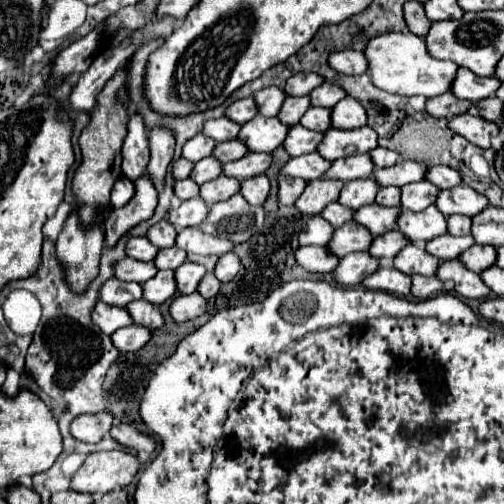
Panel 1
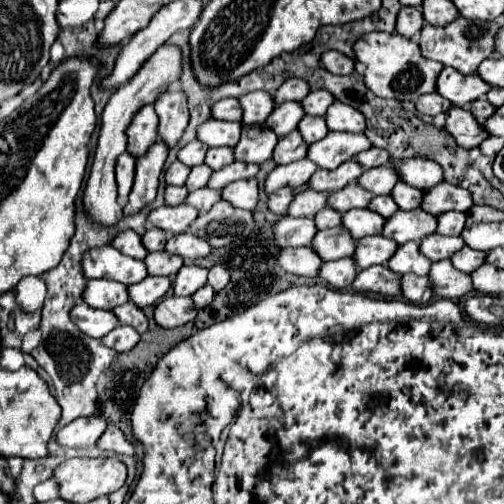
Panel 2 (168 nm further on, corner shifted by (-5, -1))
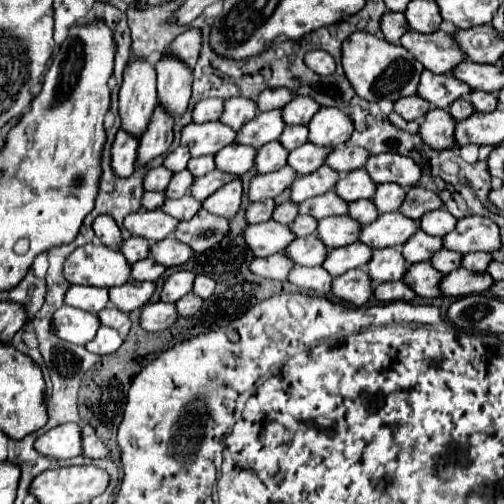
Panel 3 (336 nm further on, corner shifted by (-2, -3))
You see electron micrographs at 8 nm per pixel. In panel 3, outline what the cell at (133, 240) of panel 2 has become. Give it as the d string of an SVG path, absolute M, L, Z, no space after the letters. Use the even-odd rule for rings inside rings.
M98 215L92 223L92 229L94 229L94 233L102 245L120 247L120 243L122 243L120 227L116 225L116 221L110 215Z

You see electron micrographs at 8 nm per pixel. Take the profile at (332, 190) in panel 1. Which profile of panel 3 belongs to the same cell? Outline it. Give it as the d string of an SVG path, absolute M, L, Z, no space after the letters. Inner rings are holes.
M286 201L274 209L272 219L278 223L284 223L284 225L290 225L296 219L296 215L298 215L298 205L292 201Z

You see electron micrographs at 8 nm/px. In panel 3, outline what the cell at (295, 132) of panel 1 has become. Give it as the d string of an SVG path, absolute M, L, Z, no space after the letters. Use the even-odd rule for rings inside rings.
M270 141L268 145L256 149L254 169L258 173L270 173L270 171L276 171L276 169L284 167L286 159L288 159L288 151L278 141Z

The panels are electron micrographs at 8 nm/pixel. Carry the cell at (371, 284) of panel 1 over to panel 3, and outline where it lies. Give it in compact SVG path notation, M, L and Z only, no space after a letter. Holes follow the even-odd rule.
M352 269L352 271L336 277L332 281L332 289L330 289L330 293L336 299L340 299L348 305L354 305L354 307L366 305L372 299L372 291L374 291L374 285L364 269Z

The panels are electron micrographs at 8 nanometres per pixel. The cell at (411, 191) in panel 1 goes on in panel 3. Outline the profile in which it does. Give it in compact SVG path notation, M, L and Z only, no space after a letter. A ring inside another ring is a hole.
M376 185L376 193L374 193L374 205L378 209L378 213L388 213L388 211L398 211L398 207L402 205L406 197L406 189L400 185Z

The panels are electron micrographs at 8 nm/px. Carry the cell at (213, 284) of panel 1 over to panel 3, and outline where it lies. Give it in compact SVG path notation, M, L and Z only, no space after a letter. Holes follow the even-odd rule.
M188 293L188 295L184 295L180 301L176 301L176 309L178 309L178 315L180 315L180 317L190 317L190 315L194 315L194 313L200 309L200 305L202 305L202 299L196 297L194 293Z

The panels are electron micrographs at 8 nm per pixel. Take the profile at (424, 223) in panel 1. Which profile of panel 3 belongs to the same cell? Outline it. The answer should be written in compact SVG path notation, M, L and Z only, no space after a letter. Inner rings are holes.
M382 213L378 219L366 227L360 229L358 241L366 243L372 249L382 249L382 247L402 247L408 237L416 233L418 225L416 221L404 217L402 213Z

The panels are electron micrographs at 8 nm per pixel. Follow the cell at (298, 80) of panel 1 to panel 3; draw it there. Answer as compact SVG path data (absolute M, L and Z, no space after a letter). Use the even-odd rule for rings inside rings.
M264 89L258 99L258 111L272 111L272 109L282 109L288 101L292 99L292 93L288 89Z

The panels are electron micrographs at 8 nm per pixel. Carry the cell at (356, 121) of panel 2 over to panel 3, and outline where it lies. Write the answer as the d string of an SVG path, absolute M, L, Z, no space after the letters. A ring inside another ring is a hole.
M324 107L308 123L308 141L320 147L338 147L352 135L352 121L336 107Z

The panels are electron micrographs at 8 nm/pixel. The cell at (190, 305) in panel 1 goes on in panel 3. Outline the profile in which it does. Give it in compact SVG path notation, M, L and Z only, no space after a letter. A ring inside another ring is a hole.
M148 303L140 313L140 325L146 331L164 331L178 319L176 307L172 303Z

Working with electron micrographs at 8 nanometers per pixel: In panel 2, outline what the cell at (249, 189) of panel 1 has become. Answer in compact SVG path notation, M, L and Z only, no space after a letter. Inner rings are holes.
M245 179L229 183L223 189L223 199L229 201L233 207L253 211L259 203L259 183L257 179Z

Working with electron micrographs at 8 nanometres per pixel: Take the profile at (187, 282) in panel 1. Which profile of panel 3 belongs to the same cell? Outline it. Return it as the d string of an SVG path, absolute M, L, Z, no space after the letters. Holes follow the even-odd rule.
M190 271L172 273L172 275L164 281L164 285L162 285L160 301L176 303L180 297L184 297L186 293L192 291L192 281L194 281L194 273L190 273Z

